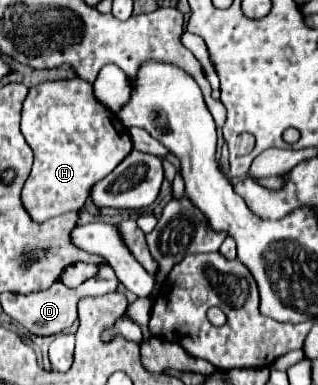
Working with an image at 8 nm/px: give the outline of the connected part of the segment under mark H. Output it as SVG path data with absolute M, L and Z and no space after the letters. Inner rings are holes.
M84 79L46 81L29 89L22 106L20 126L24 139L34 149L34 167L24 185L22 201L36 223L44 223L46 219L66 211L82 209L90 197L90 187L94 187L98 179L104 179L108 173L112 173L116 165L120 165L120 161L132 151L130 133L120 125L116 115L94 97L92 85Z

